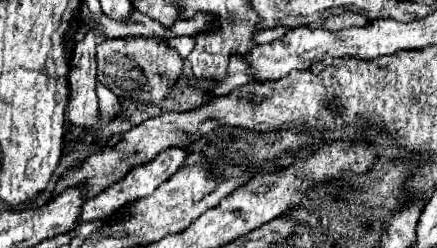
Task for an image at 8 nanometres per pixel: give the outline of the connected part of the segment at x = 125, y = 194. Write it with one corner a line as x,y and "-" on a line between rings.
171,148
171,150
161,152
161,154
159,154
155,160
151,160
149,164
141,164
139,168
133,168
123,180
115,182
111,188
103,190
99,196
89,198
89,200
83,204
81,222
83,222
83,220
97,220
99,216
111,216
111,214
119,212
119,208
125,208
125,206
129,206
129,204
133,204
133,202
137,202
137,200
141,200
141,198
147,198
149,194
155,192
155,188
157,188
161,182
169,180
169,178
185,164
187,154
189,154
187,148

